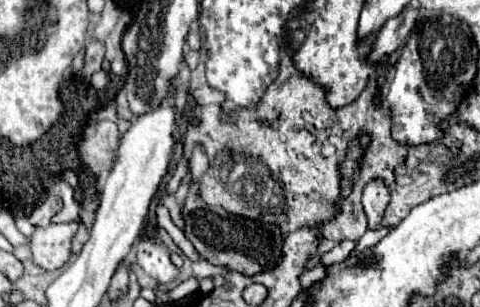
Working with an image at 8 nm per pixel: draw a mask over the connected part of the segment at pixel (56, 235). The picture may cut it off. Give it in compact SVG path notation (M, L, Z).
M77 221L35 229L33 235L29 237L33 263L45 271L61 269L69 261L71 239L75 231L77 231Z

